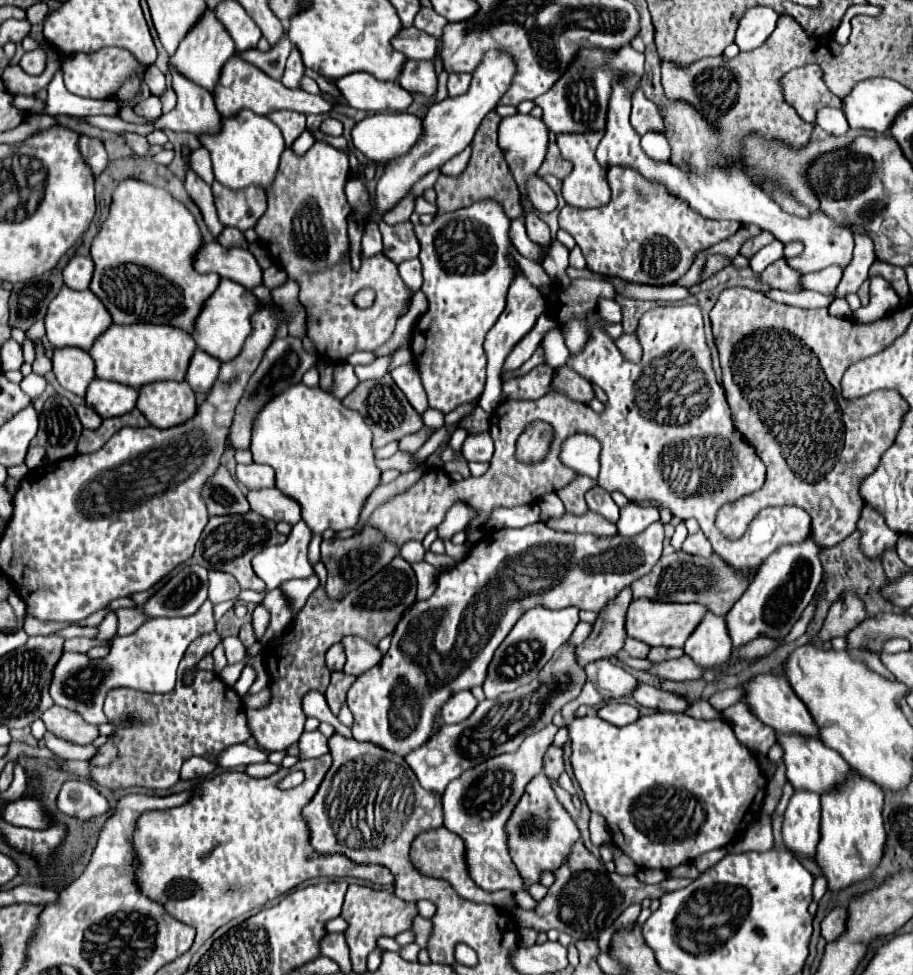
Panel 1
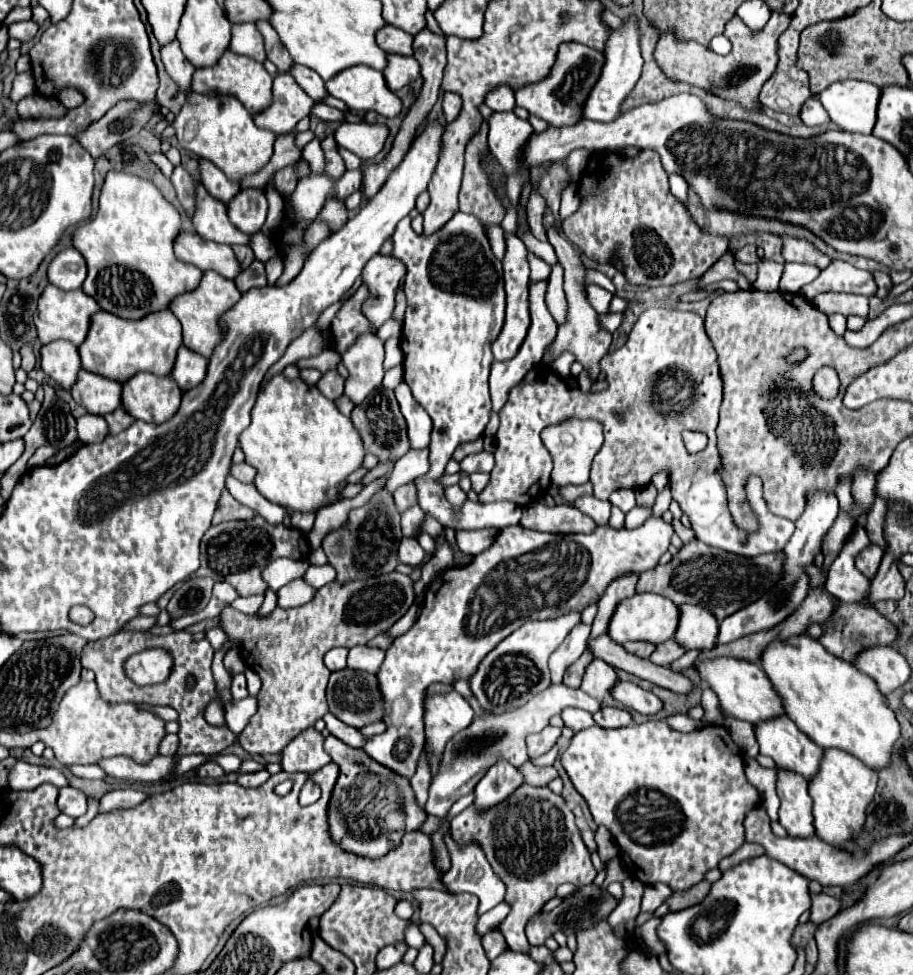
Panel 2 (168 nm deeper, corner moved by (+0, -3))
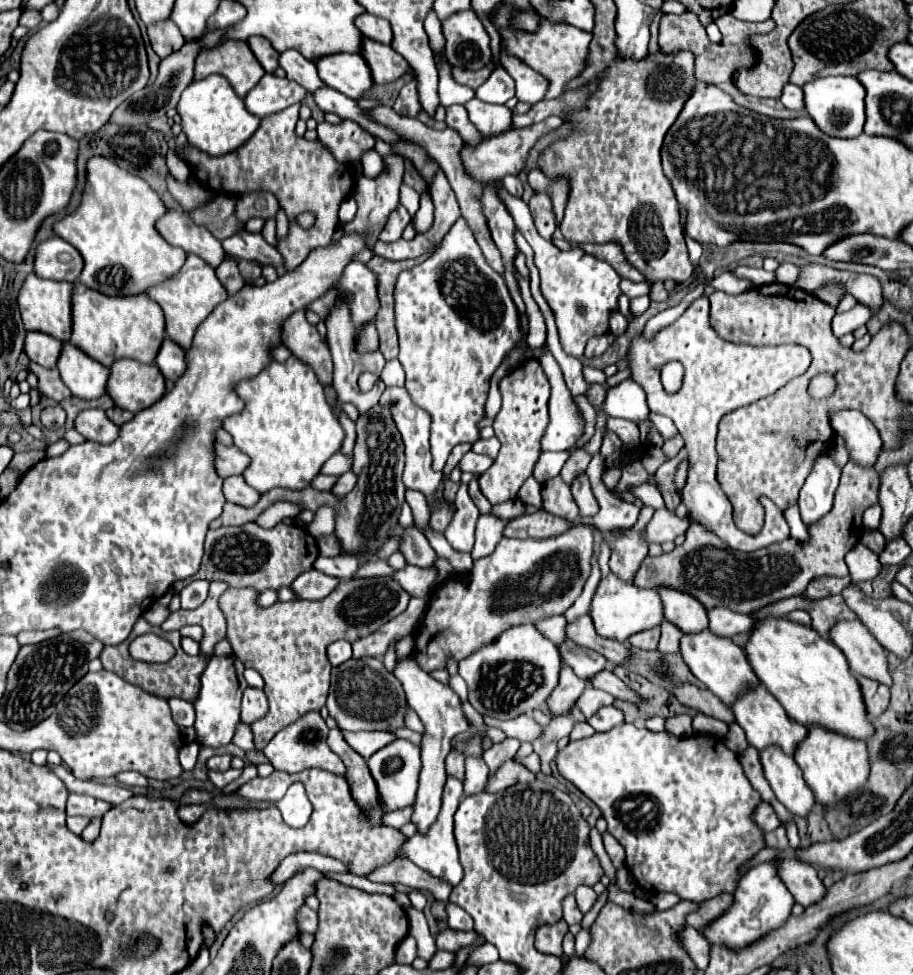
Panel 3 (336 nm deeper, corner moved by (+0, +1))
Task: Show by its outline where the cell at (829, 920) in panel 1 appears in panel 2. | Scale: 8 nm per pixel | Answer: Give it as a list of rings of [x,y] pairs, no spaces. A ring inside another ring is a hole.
[[[824,893],[812,895],[812,909],[810,909],[812,917],[810,917],[810,921],[818,927],[824,921],[830,921],[840,911],[840,907],[842,907],[840,899],[834,899],[834,897],[824,895]]]

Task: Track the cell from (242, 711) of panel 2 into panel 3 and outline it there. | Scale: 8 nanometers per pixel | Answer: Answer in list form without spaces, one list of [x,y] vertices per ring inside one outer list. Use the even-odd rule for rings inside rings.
[[[238,725],[232,743],[238,745],[240,749],[244,749],[244,751],[256,751],[254,741],[252,741],[252,731],[250,731],[250,727],[246,727],[246,725]]]

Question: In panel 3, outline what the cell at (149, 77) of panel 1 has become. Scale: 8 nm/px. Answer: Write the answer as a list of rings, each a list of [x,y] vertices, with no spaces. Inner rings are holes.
[[[210,75],[202,81],[194,81],[182,93],[178,115],[182,117],[182,131],[186,133],[188,141],[212,157],[220,157],[238,149],[260,125],[260,119],[244,107],[244,101],[234,93],[234,89],[230,89],[230,83],[222,75]]]

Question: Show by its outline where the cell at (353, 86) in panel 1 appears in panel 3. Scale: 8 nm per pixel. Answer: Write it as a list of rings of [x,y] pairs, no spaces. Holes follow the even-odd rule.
[[[334,53],[334,57],[322,57],[314,65],[330,89],[338,89],[350,99],[360,99],[372,87],[370,69],[358,53]]]

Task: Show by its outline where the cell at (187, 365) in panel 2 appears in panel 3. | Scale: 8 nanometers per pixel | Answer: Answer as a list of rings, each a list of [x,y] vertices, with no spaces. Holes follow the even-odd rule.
[[[168,337],[162,341],[160,351],[156,355],[156,367],[160,369],[160,373],[170,379],[176,381],[184,369],[186,369],[186,357],[184,357],[184,349],[178,347],[174,341],[170,341]]]

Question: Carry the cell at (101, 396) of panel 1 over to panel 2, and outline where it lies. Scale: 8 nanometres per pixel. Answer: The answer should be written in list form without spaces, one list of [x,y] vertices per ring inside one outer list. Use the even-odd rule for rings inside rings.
[[[82,369],[78,373],[78,383],[70,389],[70,393],[76,403],[86,407],[88,413],[106,415],[120,407],[122,383]]]

